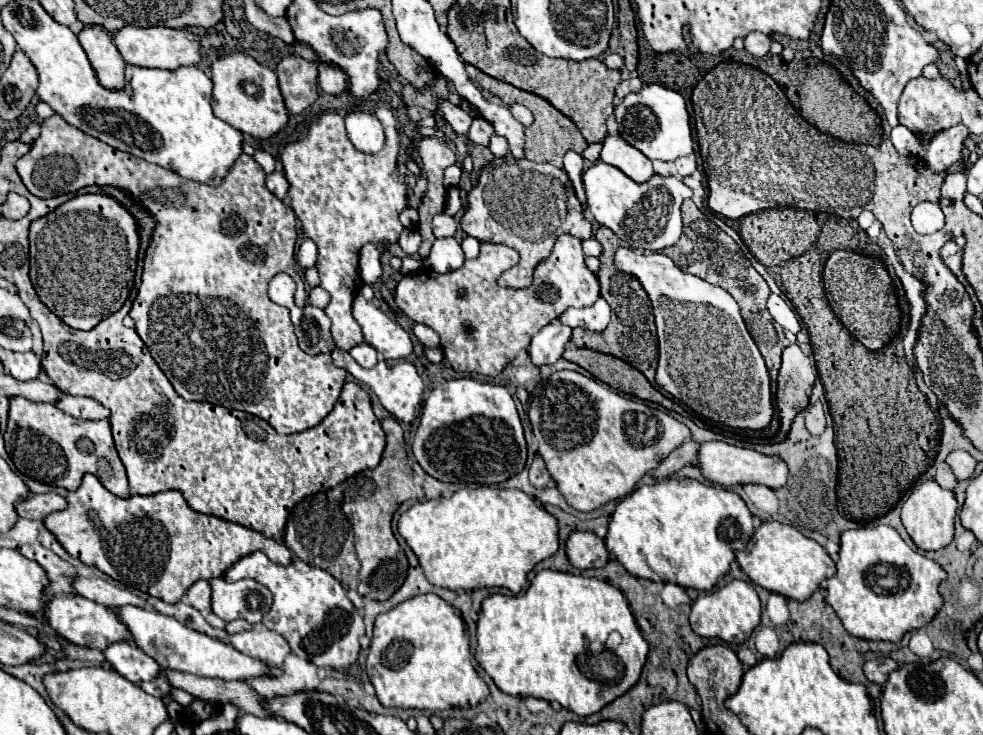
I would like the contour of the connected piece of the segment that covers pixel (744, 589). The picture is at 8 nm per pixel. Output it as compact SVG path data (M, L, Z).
M731 580L723 588L707 592L693 602L691 628L703 638L721 638L727 644L743 644L761 622L761 604L755 588L743 580Z

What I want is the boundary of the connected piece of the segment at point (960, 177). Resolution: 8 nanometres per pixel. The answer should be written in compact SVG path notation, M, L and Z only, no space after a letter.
M949 172L941 186L941 196L949 200L961 200L965 196L965 174Z

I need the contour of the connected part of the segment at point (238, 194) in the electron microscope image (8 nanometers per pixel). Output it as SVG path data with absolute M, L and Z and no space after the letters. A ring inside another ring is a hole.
M53 114L43 120L41 134L31 150L17 160L17 172L27 190L39 198L77 192L91 184L109 184L127 190L133 198L141 198L141 204L153 212L157 228L149 252L149 266L143 268L143 282L129 314L135 320L137 334L181 398L255 414L267 420L279 434L295 434L313 428L335 408L347 372L335 366L331 354L305 354L297 344L289 310L271 302L267 296L269 280L279 272L287 272L297 284L295 304L305 306L307 300L303 280L295 270L295 212L267 190L267 174L253 156L241 154L223 184L211 188L115 150L69 126L59 114Z

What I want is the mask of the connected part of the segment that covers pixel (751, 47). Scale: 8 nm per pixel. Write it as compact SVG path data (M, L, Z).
M751 32L745 36L745 50L757 58L765 56L769 52L771 46L771 38L763 32Z

